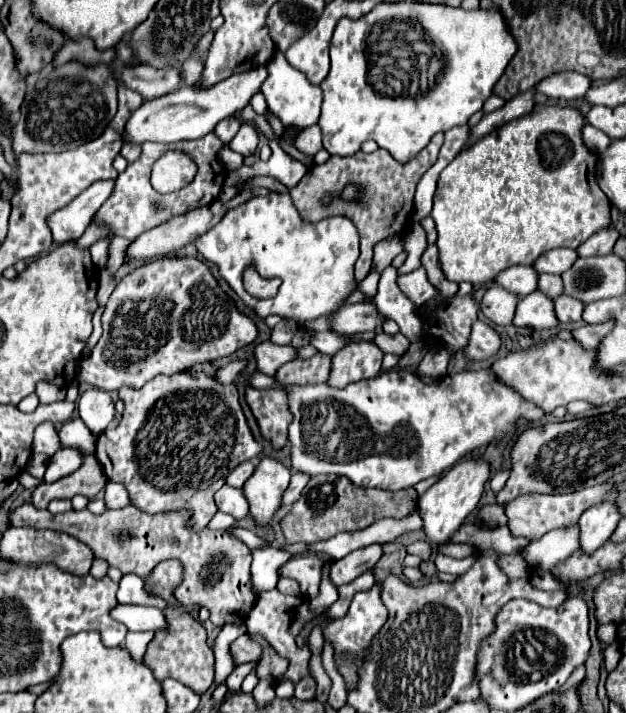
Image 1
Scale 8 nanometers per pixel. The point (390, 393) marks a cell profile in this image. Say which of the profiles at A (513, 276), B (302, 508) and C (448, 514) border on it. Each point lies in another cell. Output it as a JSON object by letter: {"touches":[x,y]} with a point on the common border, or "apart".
{"A":"apart","B":{"touches":[359,485]},"C":{"touches":[454,465]}}

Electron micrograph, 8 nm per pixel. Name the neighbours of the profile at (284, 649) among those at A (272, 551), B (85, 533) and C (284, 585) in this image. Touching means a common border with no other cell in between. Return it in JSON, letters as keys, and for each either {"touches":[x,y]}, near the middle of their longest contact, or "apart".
{"A":{"touches":[267,591]},"B":{"touches":[250,610]},"C":{"touches":[288,594]}}

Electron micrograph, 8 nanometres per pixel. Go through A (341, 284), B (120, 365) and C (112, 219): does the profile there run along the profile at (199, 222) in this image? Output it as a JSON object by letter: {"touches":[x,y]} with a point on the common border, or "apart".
{"A":{"touches":[222,216]},"B":{"touches":[160,256]},"C":{"touches":[172,218]}}

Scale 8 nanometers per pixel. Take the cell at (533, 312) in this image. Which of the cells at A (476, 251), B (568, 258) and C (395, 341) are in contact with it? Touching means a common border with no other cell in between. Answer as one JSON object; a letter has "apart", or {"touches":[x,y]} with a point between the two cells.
{"A":"apart","B":"apart","C":"apart"}

